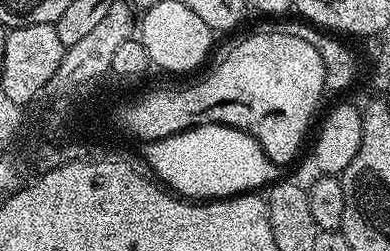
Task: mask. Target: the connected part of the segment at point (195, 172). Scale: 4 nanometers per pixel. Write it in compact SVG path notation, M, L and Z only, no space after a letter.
M199 125L167 139L150 141L142 149L153 175L187 199L224 199L251 193L276 182L281 173L280 166L262 151L254 137L226 125Z

